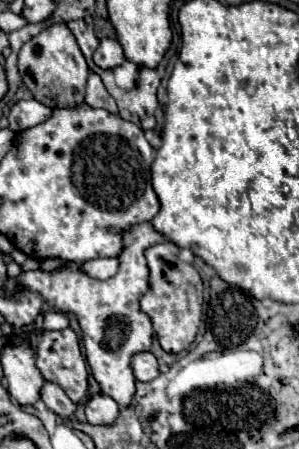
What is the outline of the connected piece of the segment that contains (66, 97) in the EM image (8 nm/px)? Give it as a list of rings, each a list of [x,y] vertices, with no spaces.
[[[53,24],[23,44],[19,52],[19,74],[23,78],[23,84],[33,94],[33,98],[49,108],[77,106],[85,100],[85,84],[89,68],[67,24]]]

